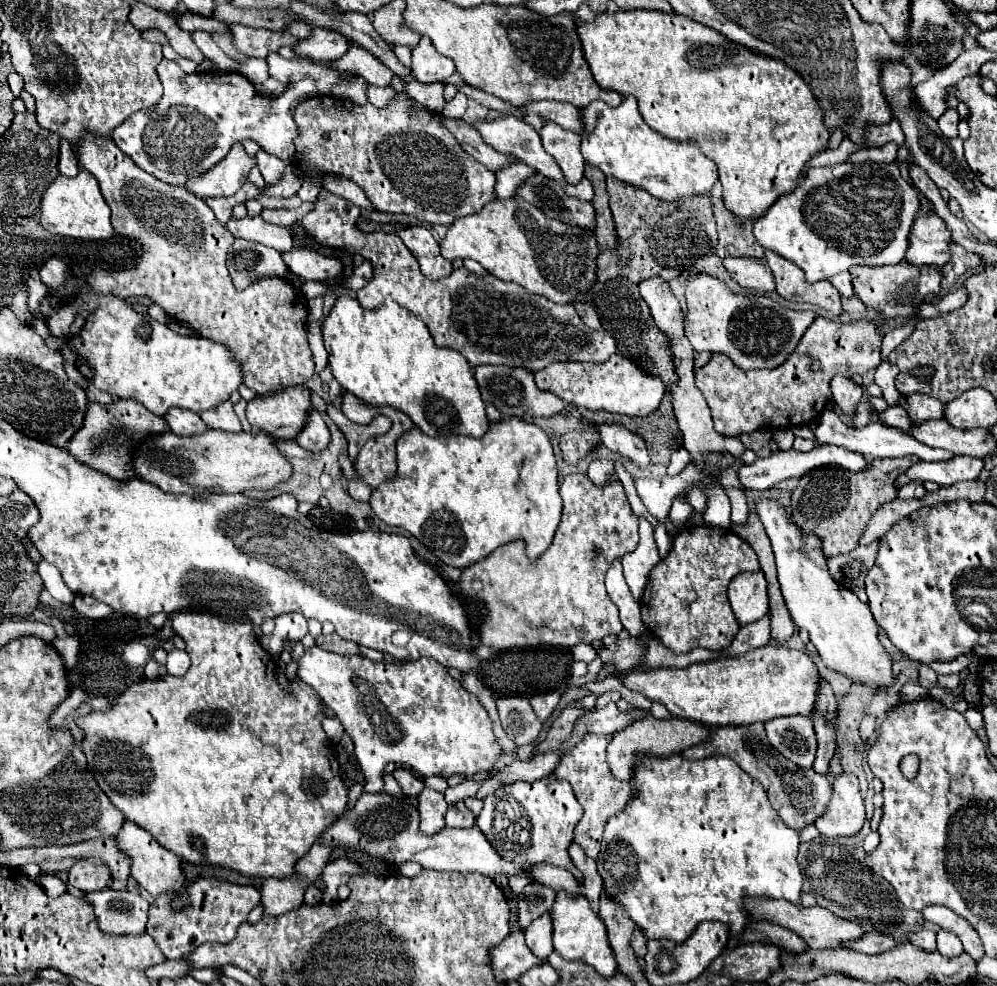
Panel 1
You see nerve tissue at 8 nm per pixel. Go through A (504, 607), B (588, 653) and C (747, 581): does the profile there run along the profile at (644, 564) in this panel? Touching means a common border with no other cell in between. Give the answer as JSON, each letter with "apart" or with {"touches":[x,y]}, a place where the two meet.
{"A":{"touches":[638,539]},"B":"apart","C":"apart"}

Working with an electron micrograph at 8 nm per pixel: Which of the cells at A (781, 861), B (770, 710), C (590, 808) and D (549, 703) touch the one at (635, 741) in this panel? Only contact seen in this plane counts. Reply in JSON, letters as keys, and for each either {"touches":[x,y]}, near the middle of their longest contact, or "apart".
{"A":{"touches":[651,755]},"B":{"touches":[690,720]},"C":{"touches":[608,764]},"D":"apart"}

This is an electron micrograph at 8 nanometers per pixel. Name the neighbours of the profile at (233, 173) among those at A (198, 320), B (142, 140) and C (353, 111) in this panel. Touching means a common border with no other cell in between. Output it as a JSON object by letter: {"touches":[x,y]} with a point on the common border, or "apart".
{"A":{"touches":[194,193]},"B":{"touches":[212,166]},"C":"apart"}

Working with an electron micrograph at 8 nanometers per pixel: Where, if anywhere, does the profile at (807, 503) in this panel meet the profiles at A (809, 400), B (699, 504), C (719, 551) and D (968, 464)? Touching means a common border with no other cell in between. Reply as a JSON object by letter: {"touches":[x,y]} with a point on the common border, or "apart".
{"A":"apart","B":"apart","C":"apart","D":{"touches":[913,464]}}

